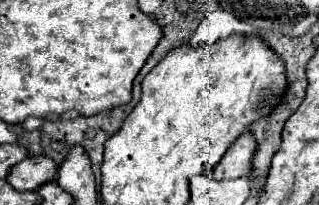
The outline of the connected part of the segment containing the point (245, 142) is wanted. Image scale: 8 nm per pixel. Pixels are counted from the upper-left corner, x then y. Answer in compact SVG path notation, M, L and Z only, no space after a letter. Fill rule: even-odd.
M251 133L241 135L241 139L235 139L233 147L225 153L225 159L217 163L217 167L211 167L207 175L211 179L237 179L237 177L247 177L251 173L251 159L255 153L255 139Z

